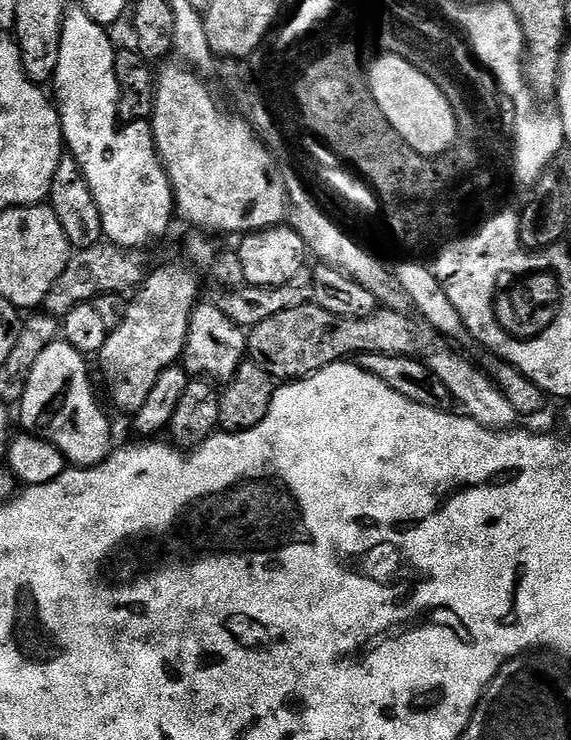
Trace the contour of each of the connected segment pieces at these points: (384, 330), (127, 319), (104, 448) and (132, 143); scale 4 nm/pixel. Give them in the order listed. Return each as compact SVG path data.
M315 302L294 306L294 310L282 310L282 314L274 314L250 329L247 333L247 355L280 382L311 376L326 366L359 357L365 352L416 356L420 348L421 325L415 319L412 321L406 313L384 306L372 316L359 320L330 314L330 310Z
M164 264L147 273L143 284L135 289L133 300L127 301L122 326L111 329L106 338L106 346L98 354L100 368L104 371L104 384L112 395L112 400L128 414L135 414L150 398L150 390L154 390L154 382L158 382L158 374L177 363L184 355L187 342L188 323L191 314L198 305L200 296L200 280L184 264Z
M58 338L34 362L30 378L26 382L24 397L18 411L23 427L35 430L64 455L69 465L92 468L100 464L113 451L112 424L92 389L92 376L88 373L89 361L83 352Z
M79 6L69 7L68 13L64 16L64 25L62 26L62 46L58 54L58 70L54 77L54 85L56 84L56 96L54 92L54 100L58 105L60 125L64 131L64 142L67 151L78 162L86 178L86 182L94 194L94 200L98 202L98 210L102 214L102 230L104 231L105 237L120 248L144 250L147 244L152 244L159 236L166 235L168 227L172 224L172 212L174 216L172 183L168 181L168 171L164 169L164 163L161 162L160 156L156 153L156 139L152 137L151 123L142 120L132 120L128 122L125 128L119 128L119 126L116 125L116 115L119 117L122 112L120 106L120 87L118 86L118 74L116 73L116 53L118 48L117 45L112 45L112 40L108 37L108 32L109 29L105 27L105 25L94 22L90 18L90 14L86 14L83 8Z

